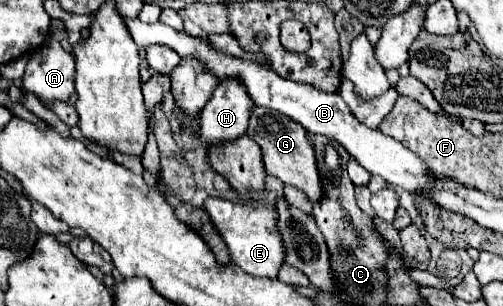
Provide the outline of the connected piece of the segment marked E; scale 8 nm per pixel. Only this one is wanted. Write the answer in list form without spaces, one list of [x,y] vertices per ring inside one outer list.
[[[257,195],[257,203],[249,203],[249,205],[239,205],[239,203],[231,203],[227,199],[217,199],[217,197],[209,197],[203,203],[203,209],[207,211],[213,227],[219,231],[219,235],[223,237],[231,261],[241,267],[245,273],[253,275],[253,277],[269,277],[275,279],[279,273],[279,267],[283,265],[283,257],[285,257],[285,249],[283,249],[283,241],[275,229],[277,223],[277,209],[269,207],[267,203],[259,203],[263,201],[263,195]]]

